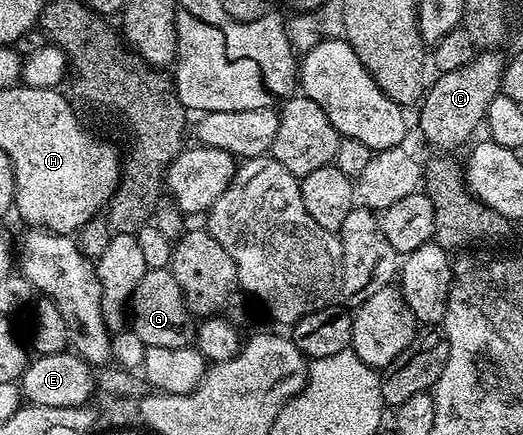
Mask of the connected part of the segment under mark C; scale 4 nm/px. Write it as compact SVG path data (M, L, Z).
M496 49L481 50L469 63L462 65L462 69L445 71L437 74L433 83L431 80L418 107L420 131L426 142L441 147L444 150L441 152L452 153L475 133L476 126L479 128L483 124L490 101L502 91L500 79L504 75L506 59L500 53Z

